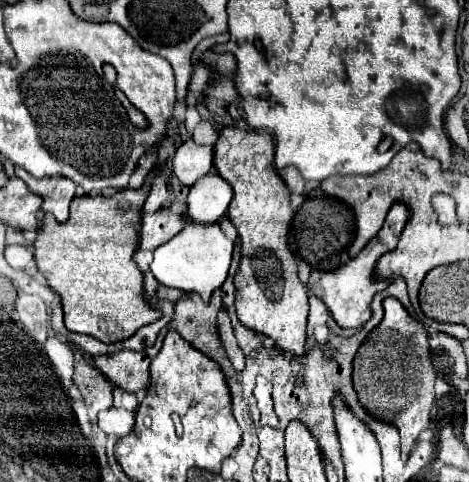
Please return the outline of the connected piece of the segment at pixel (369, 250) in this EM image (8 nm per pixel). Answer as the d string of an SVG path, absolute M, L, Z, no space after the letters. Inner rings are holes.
M397 202L389 210L387 220L385 220L383 228L379 230L379 234L361 250L361 254L357 254L355 258L351 258L347 264L343 264L341 268L333 270L333 272L319 272L319 270L311 272L311 278L309 278L307 286L319 300L325 302L327 310L331 312L331 316L337 322L339 328L359 328L371 318L371 300L373 300L373 296L389 286L389 282L373 280L375 264L385 252L391 252L397 246L399 234L407 224L407 214L409 214L409 210L401 202Z

